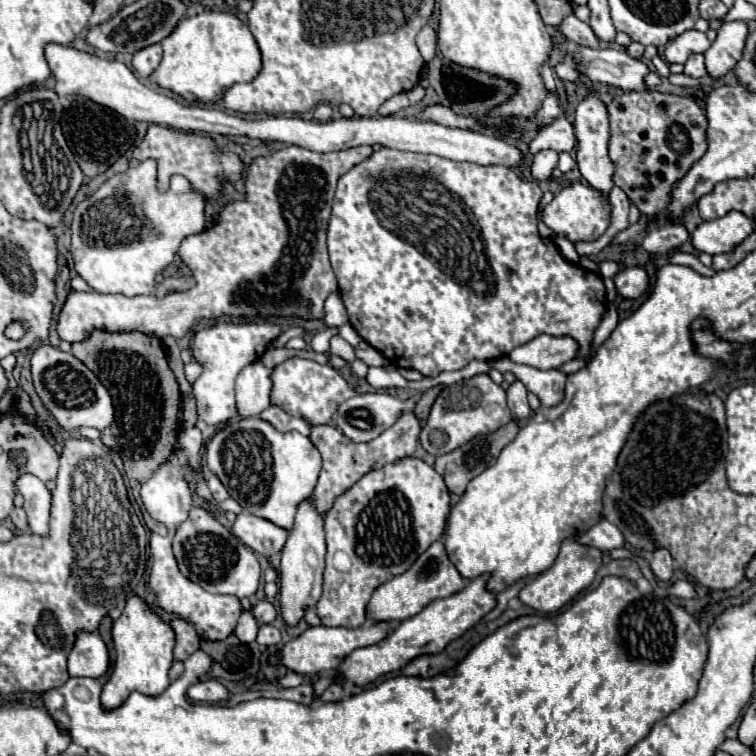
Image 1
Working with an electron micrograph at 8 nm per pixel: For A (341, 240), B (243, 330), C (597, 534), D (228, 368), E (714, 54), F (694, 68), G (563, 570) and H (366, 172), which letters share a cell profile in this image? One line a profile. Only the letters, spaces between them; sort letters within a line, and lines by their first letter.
A H
B D
C
E
F
G

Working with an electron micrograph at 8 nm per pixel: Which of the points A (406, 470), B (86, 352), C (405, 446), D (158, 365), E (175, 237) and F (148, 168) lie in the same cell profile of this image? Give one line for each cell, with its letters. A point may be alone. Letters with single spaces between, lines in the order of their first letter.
A
B D
C
E F

